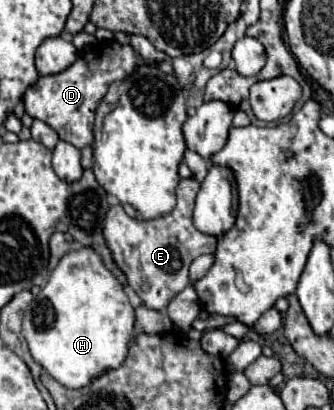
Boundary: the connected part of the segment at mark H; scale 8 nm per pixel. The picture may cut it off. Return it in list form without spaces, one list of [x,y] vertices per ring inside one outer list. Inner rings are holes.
[[[92,247],[66,253],[46,287],[24,311],[22,333],[36,363],[66,389],[86,387],[106,371],[118,369],[134,331],[134,307],[122,283],[104,267]]]

